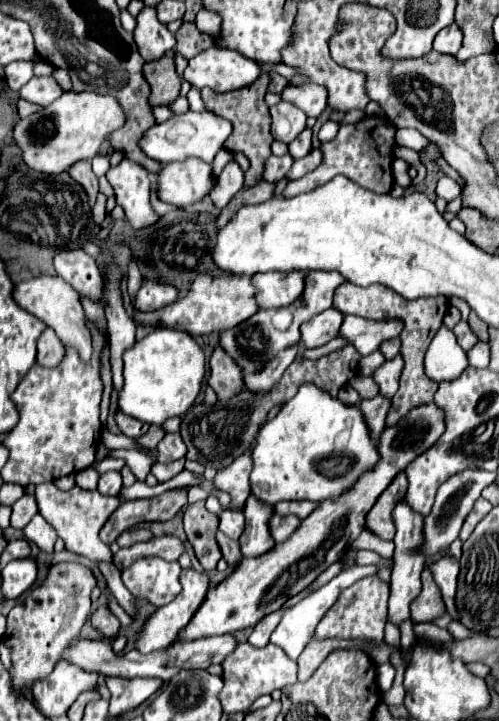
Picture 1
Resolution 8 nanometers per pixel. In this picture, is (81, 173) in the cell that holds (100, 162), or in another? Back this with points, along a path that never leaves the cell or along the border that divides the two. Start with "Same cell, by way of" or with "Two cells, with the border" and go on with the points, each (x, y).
Two cells, with the border (90, 161), (92, 171), (94, 172), (94, 175), (96, 175), (96, 177), (98, 178)

